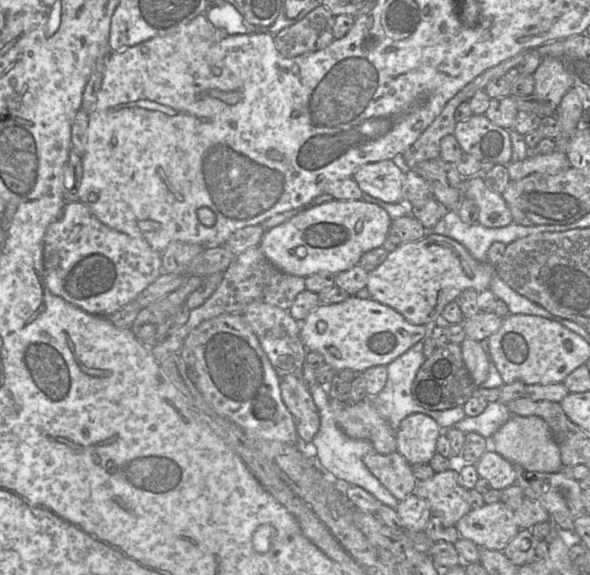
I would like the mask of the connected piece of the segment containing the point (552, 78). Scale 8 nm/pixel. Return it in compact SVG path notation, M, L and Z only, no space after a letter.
M546 56L533 74L534 95L554 107L573 87L573 80L564 64L557 58Z

